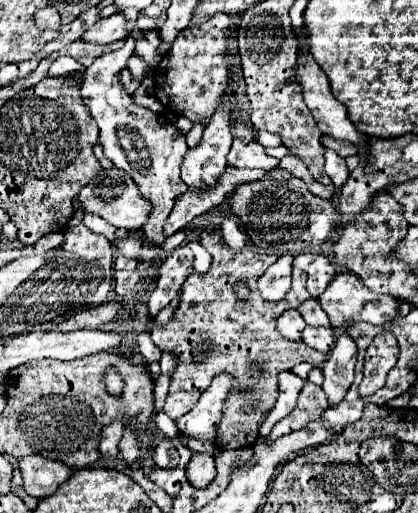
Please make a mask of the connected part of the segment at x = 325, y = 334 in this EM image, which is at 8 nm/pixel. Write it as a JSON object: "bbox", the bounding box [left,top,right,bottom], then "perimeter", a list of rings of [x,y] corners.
{"bbox":[302,327,336,353],"perimeter":[[[306,327],[302,331],[302,339],[306,341],[306,345],[322,353],[328,353],[332,349],[334,337],[336,337],[336,331],[332,327]]]}

